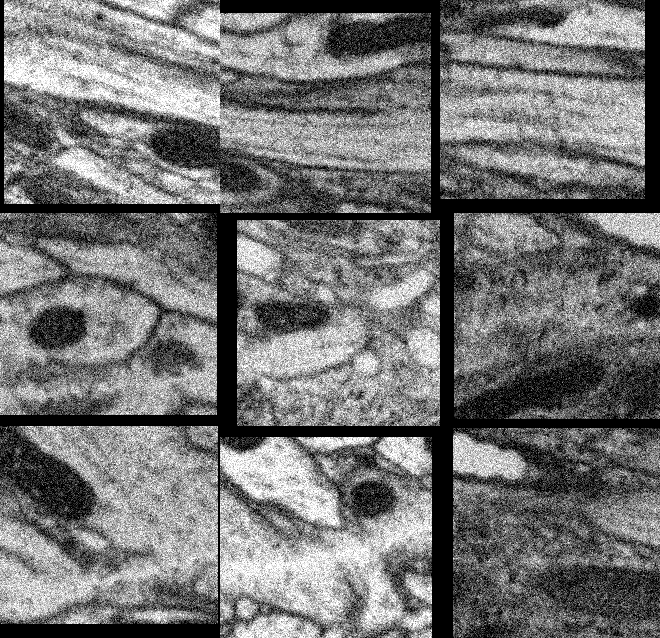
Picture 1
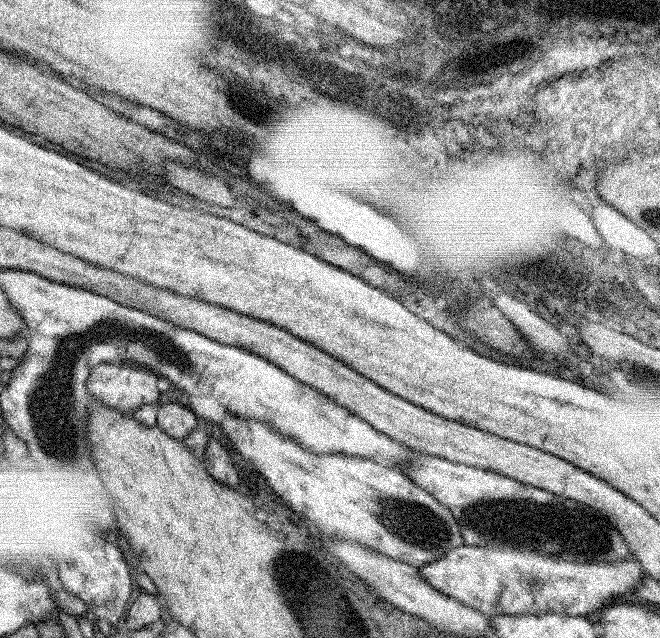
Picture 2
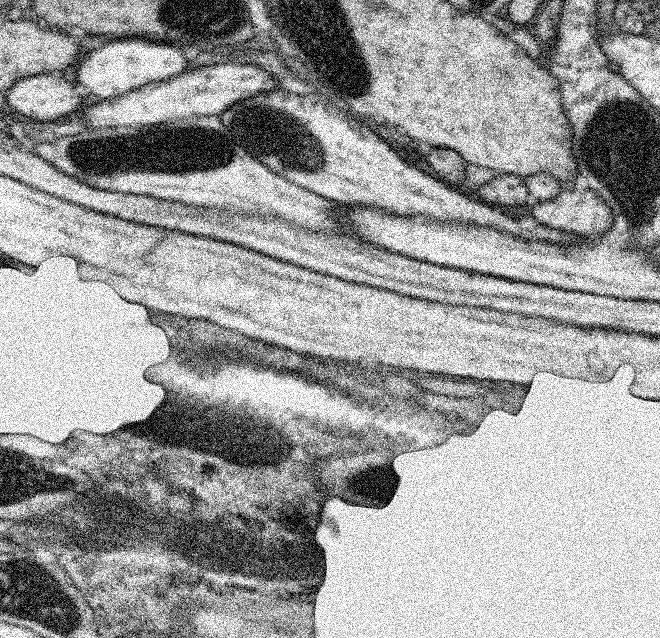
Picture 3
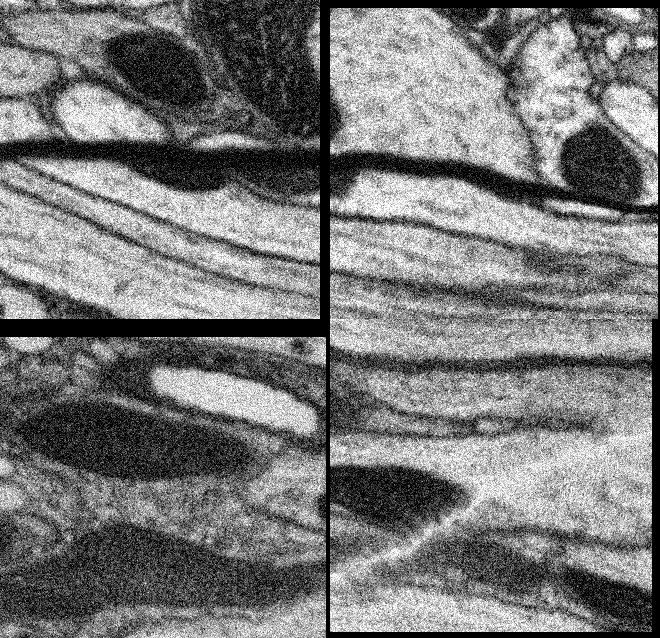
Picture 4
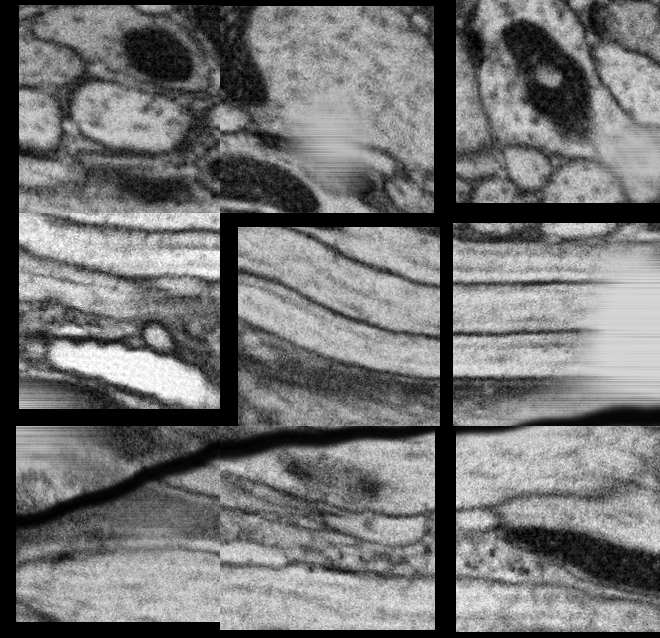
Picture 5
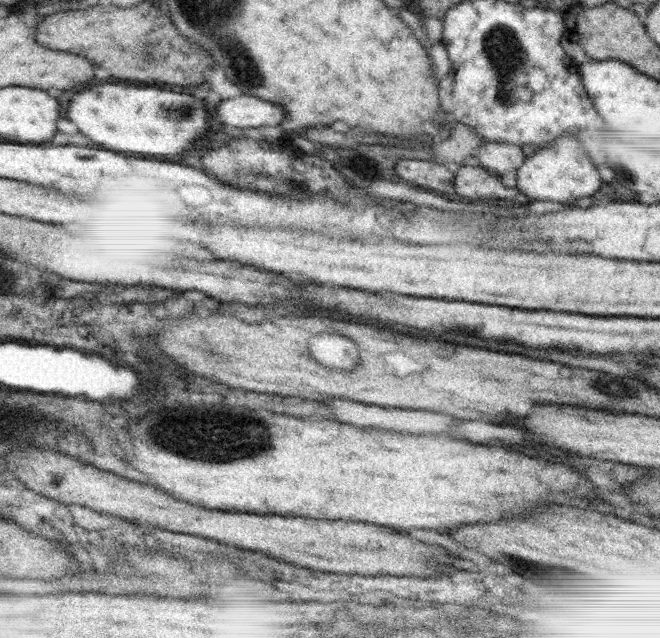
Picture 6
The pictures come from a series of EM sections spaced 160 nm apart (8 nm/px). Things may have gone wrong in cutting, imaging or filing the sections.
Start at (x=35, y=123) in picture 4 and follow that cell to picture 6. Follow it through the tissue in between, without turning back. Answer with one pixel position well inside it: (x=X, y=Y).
(x=15, y=115)

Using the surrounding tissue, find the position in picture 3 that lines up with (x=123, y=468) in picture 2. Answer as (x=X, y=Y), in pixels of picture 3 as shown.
(x=559, y=138)

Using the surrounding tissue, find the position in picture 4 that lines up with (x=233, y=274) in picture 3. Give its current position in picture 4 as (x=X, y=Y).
(x=232, y=296)

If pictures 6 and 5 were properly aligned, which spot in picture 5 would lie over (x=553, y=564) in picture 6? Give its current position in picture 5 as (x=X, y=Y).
(x=556, y=533)

